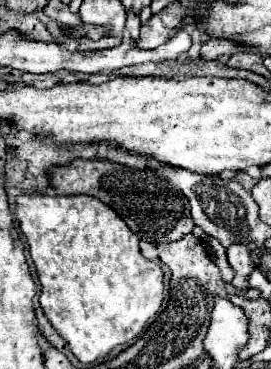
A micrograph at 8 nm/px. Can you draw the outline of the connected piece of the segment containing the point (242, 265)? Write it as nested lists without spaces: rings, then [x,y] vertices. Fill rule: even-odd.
[[[234,242],[226,252],[228,252],[228,262],[230,262],[230,266],[236,272],[232,284],[236,288],[246,288],[248,286],[248,282],[246,282],[248,274],[254,268],[254,264],[250,262],[250,250],[248,250],[248,246],[244,246],[242,242]]]

